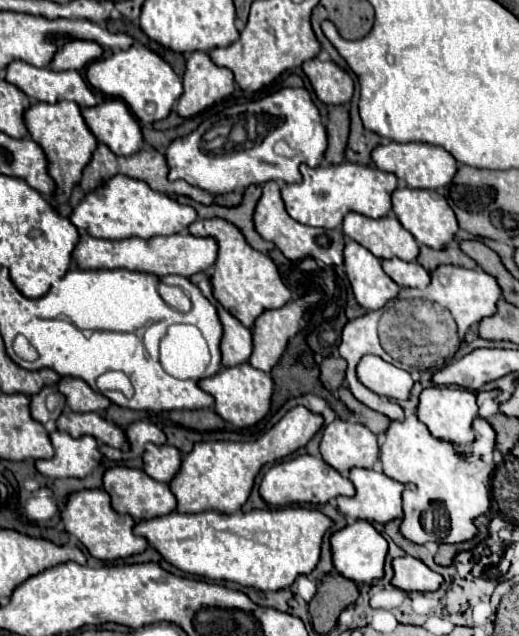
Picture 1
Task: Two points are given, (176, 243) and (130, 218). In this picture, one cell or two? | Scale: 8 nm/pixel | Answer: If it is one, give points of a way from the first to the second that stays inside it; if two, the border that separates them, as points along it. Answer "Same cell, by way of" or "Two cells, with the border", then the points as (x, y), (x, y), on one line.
Two cells, with the border (96, 238), (102, 238), (103, 240), (126, 240), (127, 238), (134, 237), (149, 239), (153, 238), (153, 236), (180, 234), (181, 232), (188, 231)

